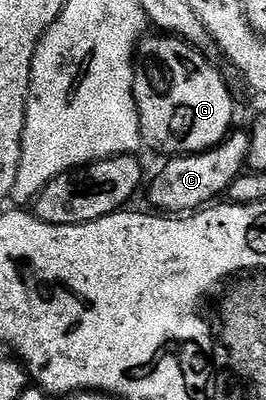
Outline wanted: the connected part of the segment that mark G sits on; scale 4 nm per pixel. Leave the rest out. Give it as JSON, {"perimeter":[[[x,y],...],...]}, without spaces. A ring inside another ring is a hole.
{"perimeter":[[[150,34],[139,43],[134,66],[138,121],[145,147],[163,152],[163,157],[207,152],[218,147],[235,127],[234,96],[225,78],[202,56],[199,49],[176,36]]]}

